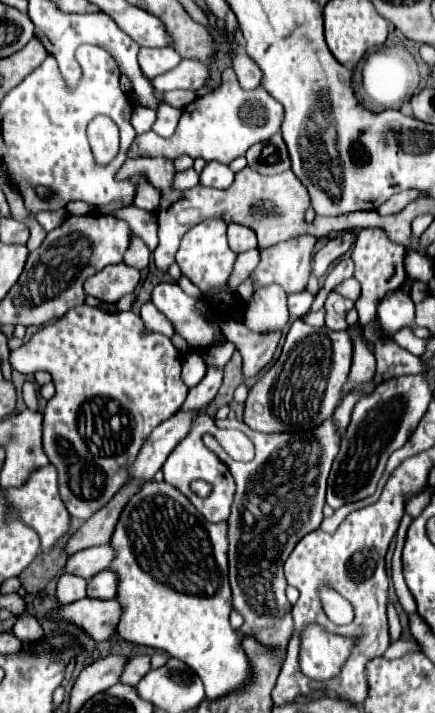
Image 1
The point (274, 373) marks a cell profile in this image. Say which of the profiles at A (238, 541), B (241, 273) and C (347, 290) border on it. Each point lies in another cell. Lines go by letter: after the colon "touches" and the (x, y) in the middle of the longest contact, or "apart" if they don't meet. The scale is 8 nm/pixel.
A: touches (281, 431)
B: apart
C: apart

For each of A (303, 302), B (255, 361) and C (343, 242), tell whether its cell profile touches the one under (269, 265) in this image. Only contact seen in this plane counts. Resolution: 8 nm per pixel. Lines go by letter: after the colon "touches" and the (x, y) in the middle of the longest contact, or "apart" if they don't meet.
A: touches (296, 291)
B: apart
C: touches (313, 256)

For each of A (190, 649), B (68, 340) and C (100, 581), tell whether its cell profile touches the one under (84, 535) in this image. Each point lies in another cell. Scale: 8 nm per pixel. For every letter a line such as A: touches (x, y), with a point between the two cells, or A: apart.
A: touches (121, 511)
B: touches (106, 502)
C: apart

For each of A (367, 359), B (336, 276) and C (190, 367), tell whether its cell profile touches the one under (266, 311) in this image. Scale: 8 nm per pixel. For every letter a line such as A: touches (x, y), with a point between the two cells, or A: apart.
A: apart
B: apart
C: apart

